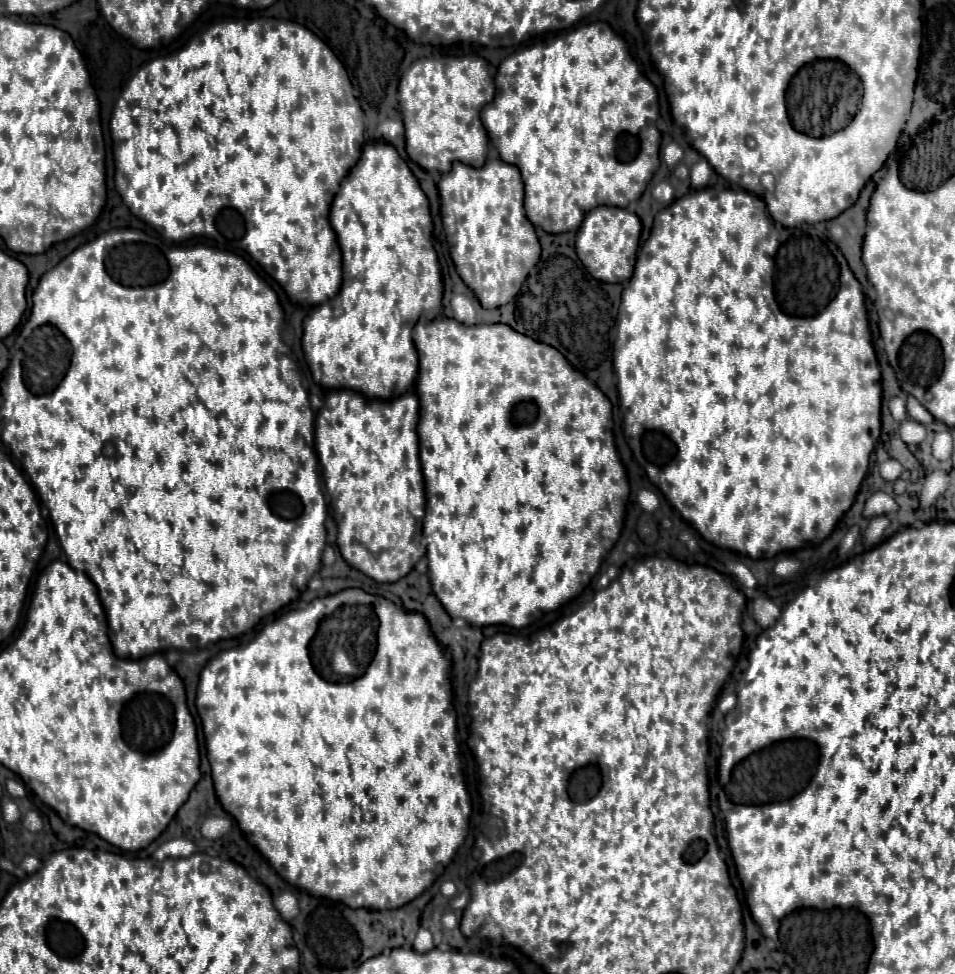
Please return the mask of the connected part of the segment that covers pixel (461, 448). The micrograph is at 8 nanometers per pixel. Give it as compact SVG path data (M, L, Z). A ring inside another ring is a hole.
M439 316L433 320L421 318L413 328L413 340L419 350L419 458L427 488L423 536L427 542L427 560L433 592L451 618L465 618L473 626L509 624L513 628L523 628L529 624L531 614L535 614L537 610L555 610L567 600L579 596L589 584L591 576L595 576L595 572L599 570L605 554L619 538L625 502L629 498L629 482L613 442L611 402L585 374L575 370L557 348L519 334L507 324L465 326L447 316Z

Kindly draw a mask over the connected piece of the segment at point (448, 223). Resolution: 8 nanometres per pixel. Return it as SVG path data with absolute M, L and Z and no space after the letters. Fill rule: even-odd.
M487 160L481 168L473 168L467 164L453 164L453 168L441 178L439 182L439 196L441 196L441 214L443 226L449 242L451 258L457 266L459 276L473 288L479 302L485 308L499 308L501 304L509 302L519 292L521 284L525 282L529 268L539 262L541 246L535 232L535 226L525 216L523 208L523 180L517 166L497 160Z

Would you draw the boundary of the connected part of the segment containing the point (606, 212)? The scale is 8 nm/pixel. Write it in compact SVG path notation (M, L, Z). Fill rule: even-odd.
M597 206L585 214L577 232L575 250L593 278L603 282L625 282L633 274L640 236L641 220L637 214L617 206Z

